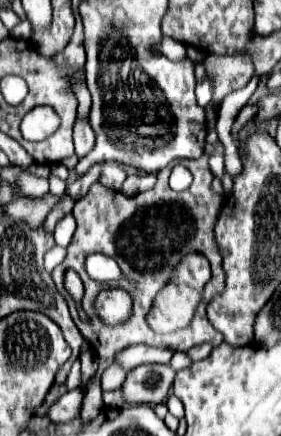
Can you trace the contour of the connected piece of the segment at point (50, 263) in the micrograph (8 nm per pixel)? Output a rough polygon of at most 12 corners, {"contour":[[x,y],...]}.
{"contour":[[56,245],[44,258],[48,272],[62,261],[66,248]]}

